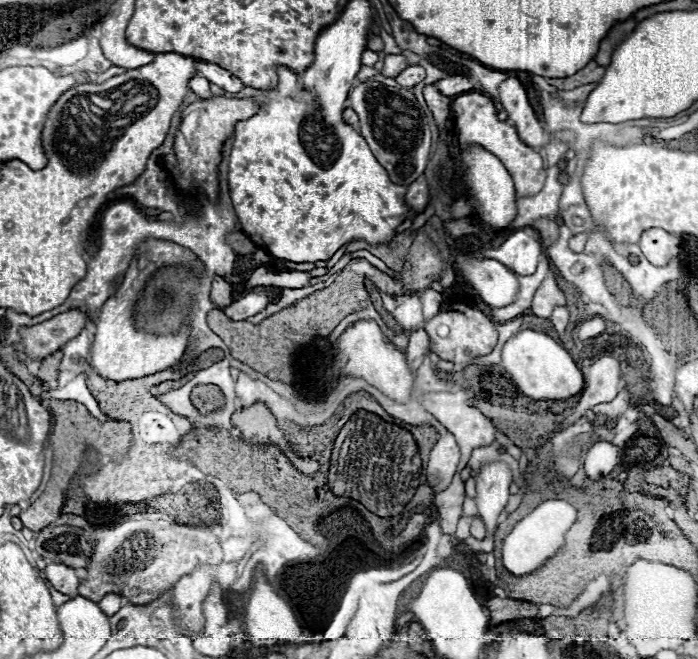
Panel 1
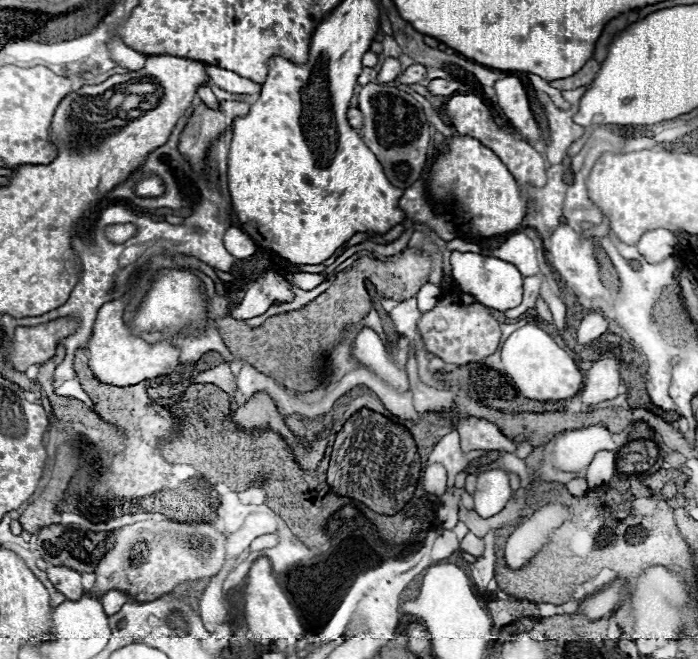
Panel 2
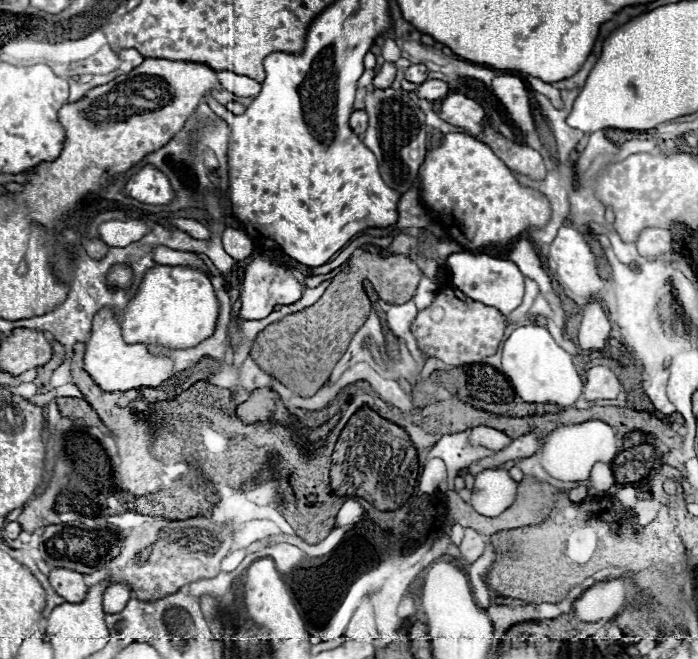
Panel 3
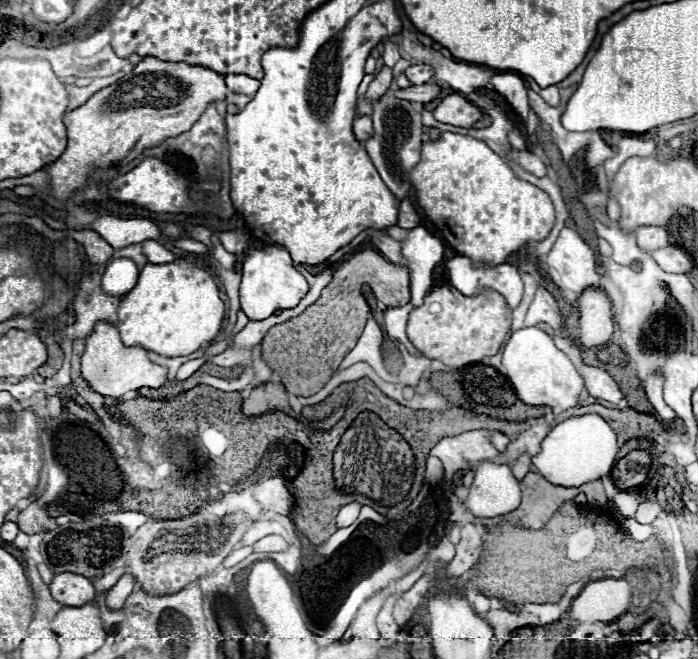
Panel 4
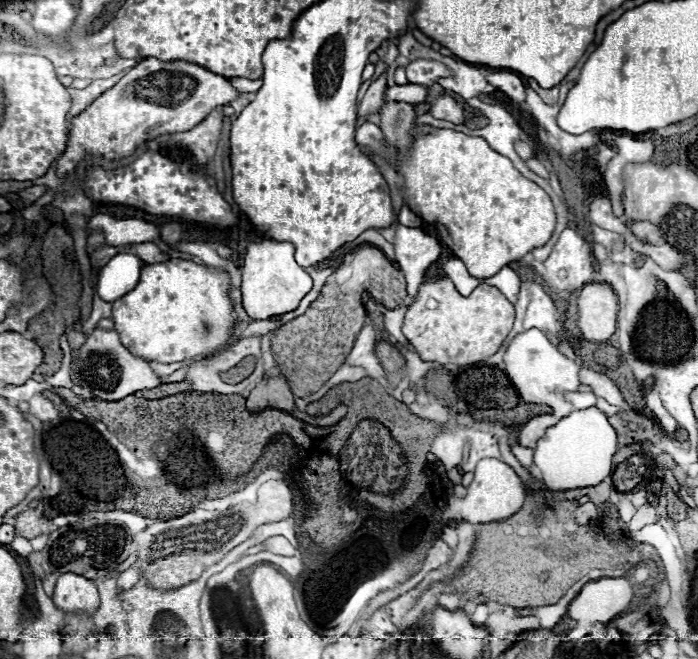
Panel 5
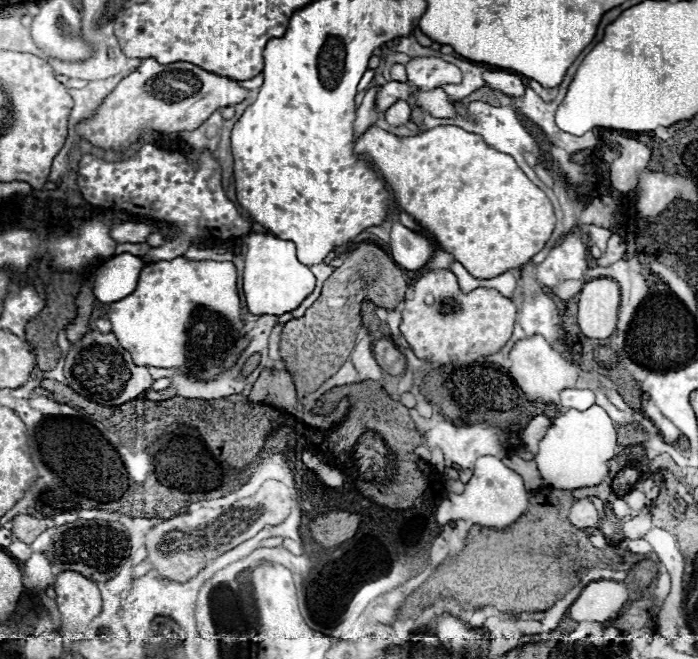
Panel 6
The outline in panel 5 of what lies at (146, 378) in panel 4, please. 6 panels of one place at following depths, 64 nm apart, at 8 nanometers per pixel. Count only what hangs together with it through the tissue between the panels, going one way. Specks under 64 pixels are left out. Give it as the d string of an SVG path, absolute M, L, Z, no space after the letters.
M96 328L92 334L88 334L86 342L78 348L76 360L70 364L70 378L74 382L72 390L84 398L96 396L98 400L104 402L118 402L144 388L160 386L160 378L152 372L148 362L134 358L130 350L120 344L120 338L114 330Z

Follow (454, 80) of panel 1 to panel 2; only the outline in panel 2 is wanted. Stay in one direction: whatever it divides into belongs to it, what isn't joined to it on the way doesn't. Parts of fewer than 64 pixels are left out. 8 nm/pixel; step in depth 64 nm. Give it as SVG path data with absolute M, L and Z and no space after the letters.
M436 78L436 80L430 80L428 82L428 92L432 96L452 96L454 92L458 92L460 86L462 86L460 82L450 82L450 80Z

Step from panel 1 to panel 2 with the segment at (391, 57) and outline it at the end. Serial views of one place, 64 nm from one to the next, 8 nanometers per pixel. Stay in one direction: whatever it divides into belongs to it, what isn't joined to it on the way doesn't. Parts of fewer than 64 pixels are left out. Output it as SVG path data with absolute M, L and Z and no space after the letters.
M386 58L386 62L382 64L382 70L378 72L376 82L378 82L378 84L388 84L388 82L392 82L398 74L400 74L400 62L398 62L396 58Z

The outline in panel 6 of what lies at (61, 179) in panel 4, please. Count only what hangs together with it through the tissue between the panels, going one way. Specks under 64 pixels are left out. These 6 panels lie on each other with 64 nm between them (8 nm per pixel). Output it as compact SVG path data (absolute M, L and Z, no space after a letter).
M146 58L132 74L120 80L92 120L78 124L78 136L106 150L126 150L146 128L156 132L194 130L212 112L222 106L234 106L248 96L250 90L240 86L238 80L216 76L188 62L162 66L154 58Z

